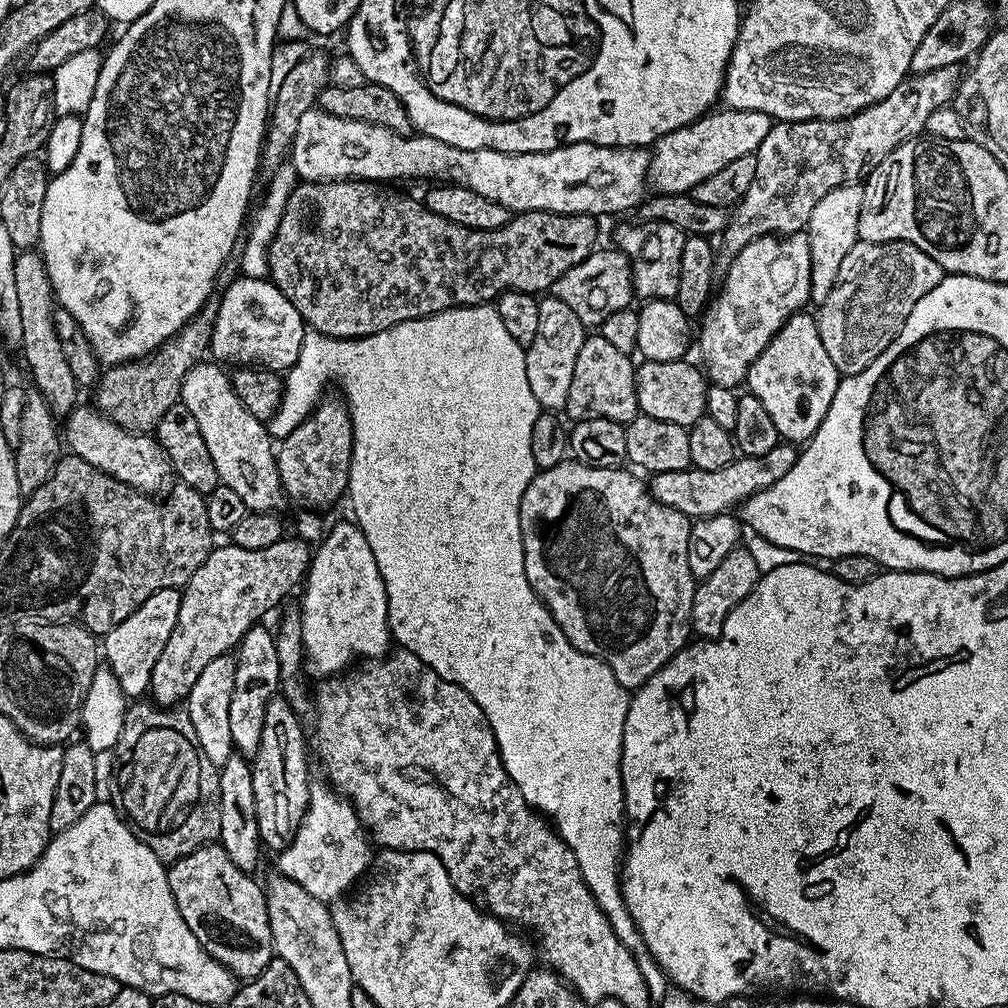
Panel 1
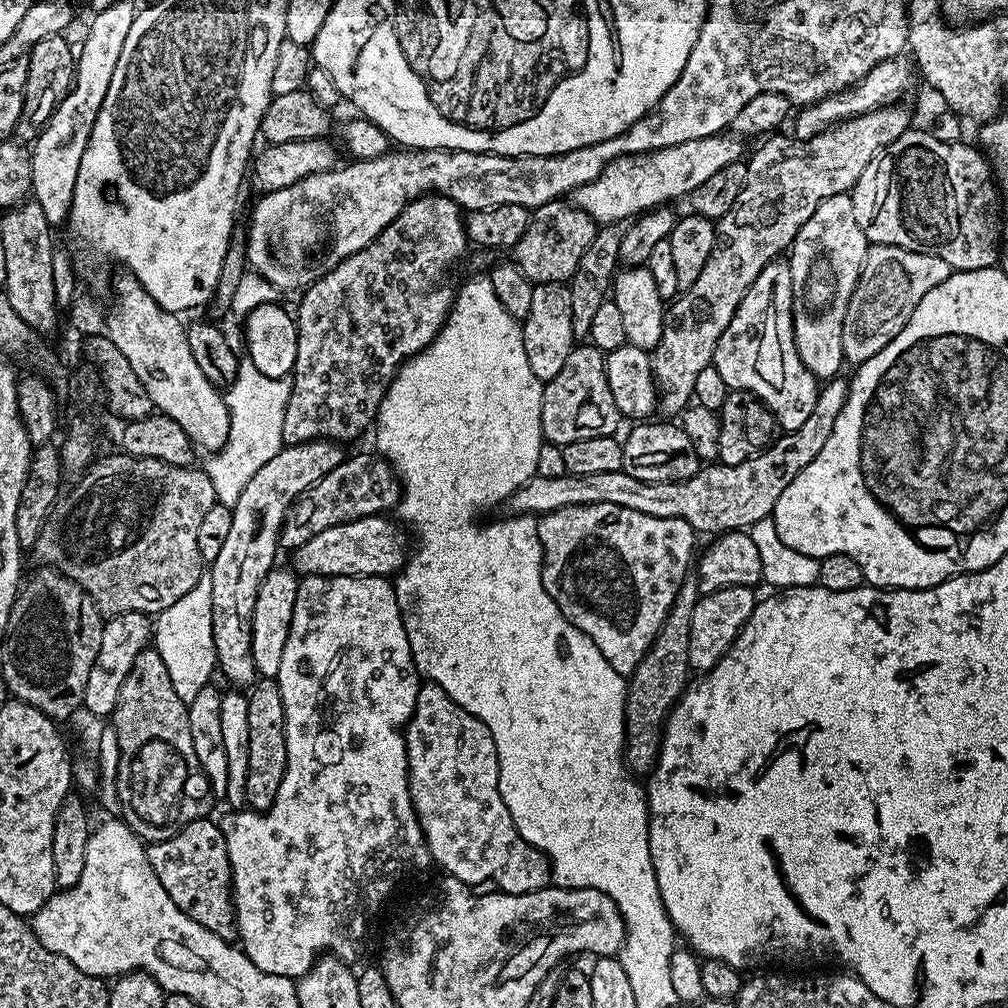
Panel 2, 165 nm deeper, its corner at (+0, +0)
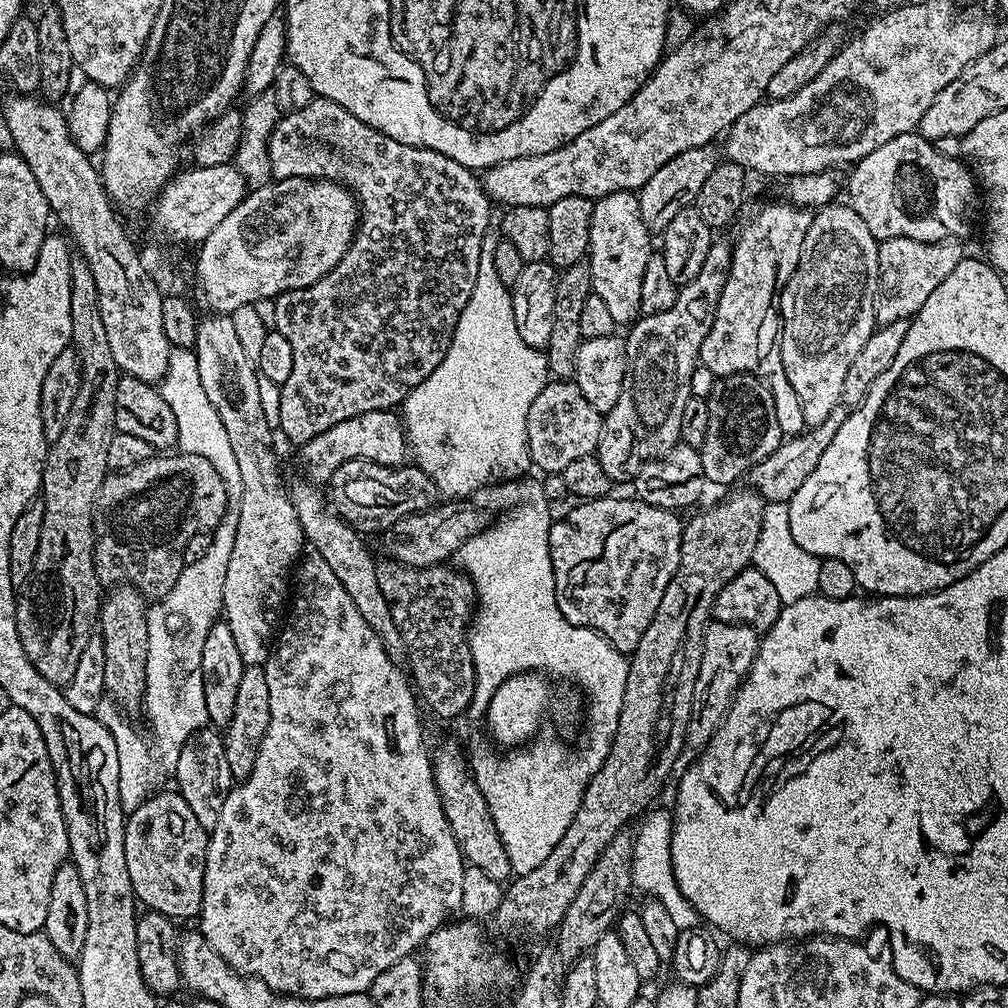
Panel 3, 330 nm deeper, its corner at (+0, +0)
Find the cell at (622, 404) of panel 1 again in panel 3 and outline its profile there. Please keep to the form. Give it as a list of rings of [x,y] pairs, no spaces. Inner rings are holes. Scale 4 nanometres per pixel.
[[[553,379],[534,398],[530,414],[526,418],[528,453],[533,465],[541,473],[559,473],[577,458],[593,455],[598,446],[598,438],[604,421],[602,413],[594,410],[585,395],[572,380]]]

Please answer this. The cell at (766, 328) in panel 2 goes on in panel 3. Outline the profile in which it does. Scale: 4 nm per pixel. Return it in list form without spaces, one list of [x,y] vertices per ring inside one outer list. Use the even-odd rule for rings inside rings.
[[[791,202],[783,203],[766,205],[734,240],[730,274],[726,286],[722,286],[722,298],[718,298],[710,334],[706,334],[706,342],[702,342],[700,363],[717,378],[739,372],[759,376],[774,398],[781,433],[790,437],[800,435],[806,425],[802,418],[802,402],[798,394],[794,394],[790,378],[786,378],[780,357],[778,293],[798,266],[800,247],[806,230],[810,230],[813,213]]]

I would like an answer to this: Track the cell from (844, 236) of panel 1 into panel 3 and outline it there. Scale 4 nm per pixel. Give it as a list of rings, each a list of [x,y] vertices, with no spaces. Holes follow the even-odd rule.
[[[833,202],[825,204],[813,215],[810,222],[810,230],[806,230],[806,238],[800,247],[800,257],[798,258],[798,266],[794,270],[794,274],[790,274],[790,278],[784,283],[783,288],[778,293],[778,307],[780,310],[780,357],[782,358],[782,366],[786,370],[786,378],[790,378],[790,386],[794,386],[794,394],[798,394],[798,398],[802,402],[802,418],[808,428],[818,426],[830,410],[834,408],[840,400],[842,394],[842,382],[846,382],[846,373],[850,370],[850,362],[854,362],[854,358],[858,358],[858,350],[862,350],[862,346],[866,346],[866,338],[870,338],[870,334],[876,327],[876,315],[874,314],[874,298],[876,297],[876,287],[878,286],[878,274],[880,273],[880,263],[878,262],[879,243],[874,234],[870,234],[870,226],[866,226],[866,222],[862,222],[862,218],[858,218],[858,214],[847,203]]]

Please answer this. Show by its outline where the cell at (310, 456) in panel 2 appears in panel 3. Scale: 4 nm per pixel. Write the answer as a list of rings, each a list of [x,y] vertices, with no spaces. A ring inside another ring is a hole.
[[[374,410],[358,414],[354,418],[346,418],[346,422],[338,422],[338,426],[330,426],[330,430],[310,438],[310,442],[306,442],[299,452],[301,462],[312,468],[311,479],[316,482],[327,482],[334,474],[334,470],[342,466],[342,462],[373,460],[382,466],[398,468],[410,456],[403,419],[392,410]]]

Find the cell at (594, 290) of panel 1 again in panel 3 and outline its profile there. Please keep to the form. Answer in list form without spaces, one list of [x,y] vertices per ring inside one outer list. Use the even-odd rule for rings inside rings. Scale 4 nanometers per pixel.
[[[715,143],[703,144],[690,150],[682,150],[666,166],[661,166],[650,182],[646,182],[638,189],[638,210],[642,210],[642,222],[648,224],[648,231],[652,234],[663,234],[666,226],[682,210],[693,207],[698,198],[698,190],[706,183],[706,178],[721,163],[722,156]]]

